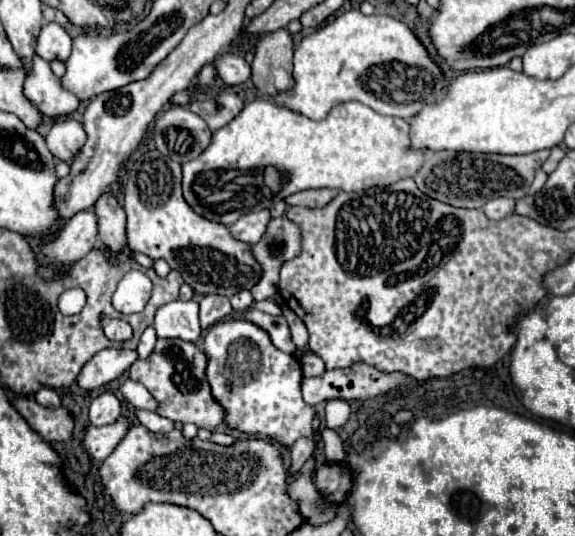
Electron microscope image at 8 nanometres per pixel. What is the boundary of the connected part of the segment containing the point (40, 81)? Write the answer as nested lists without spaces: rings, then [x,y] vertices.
[[[36,54],[32,58],[32,70],[24,82],[24,96],[50,118],[68,116],[78,108],[78,98],[70,96],[64,88],[58,88],[58,76],[54,76],[50,64]]]

